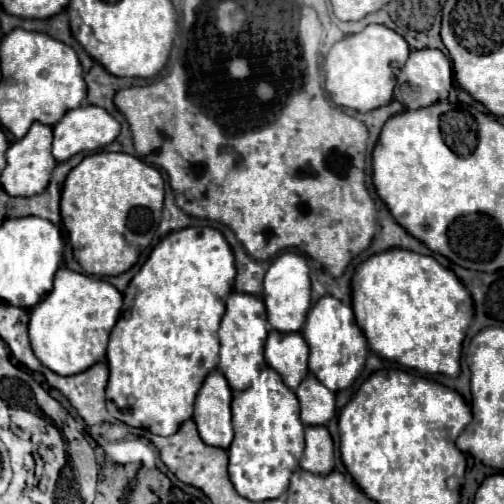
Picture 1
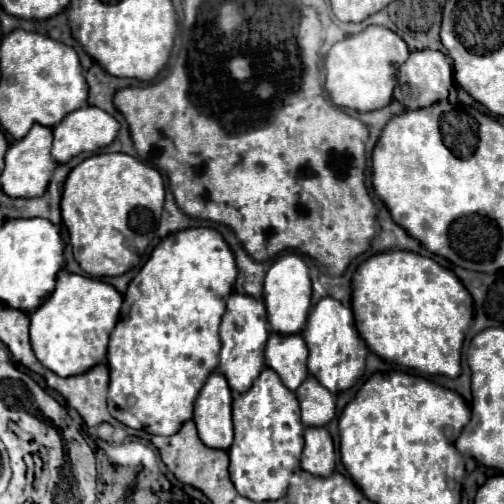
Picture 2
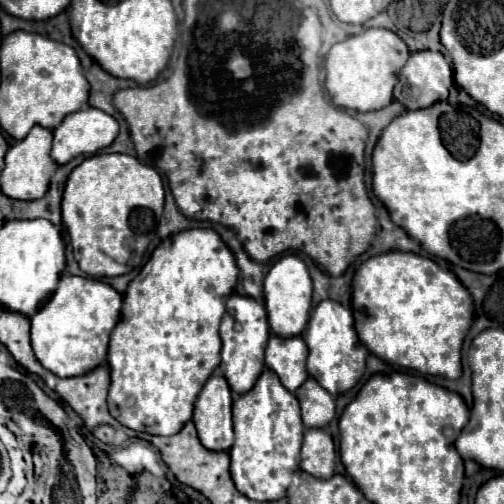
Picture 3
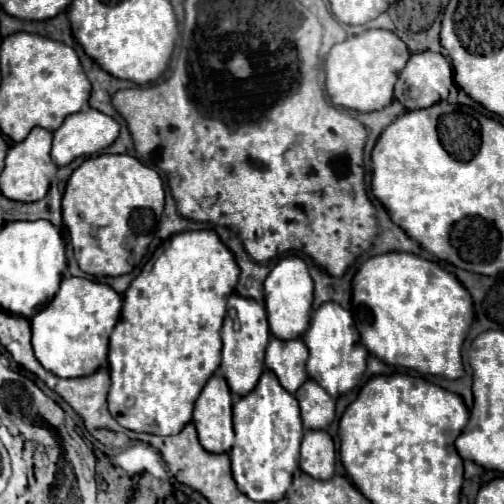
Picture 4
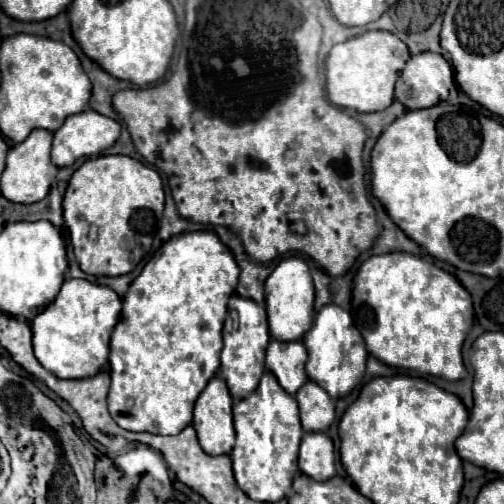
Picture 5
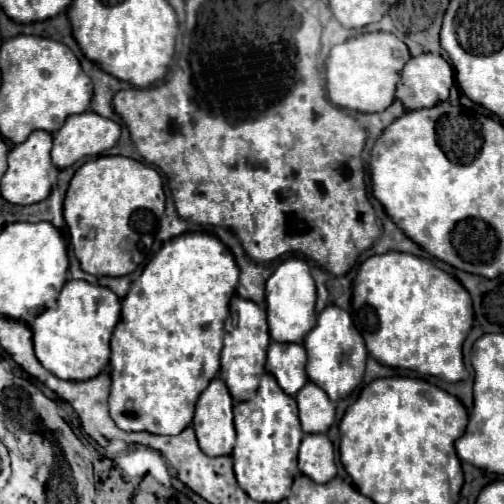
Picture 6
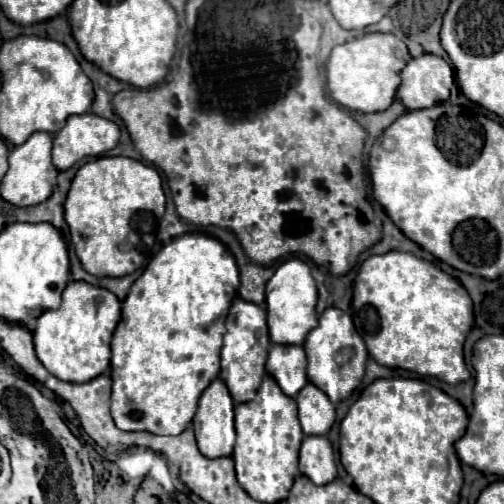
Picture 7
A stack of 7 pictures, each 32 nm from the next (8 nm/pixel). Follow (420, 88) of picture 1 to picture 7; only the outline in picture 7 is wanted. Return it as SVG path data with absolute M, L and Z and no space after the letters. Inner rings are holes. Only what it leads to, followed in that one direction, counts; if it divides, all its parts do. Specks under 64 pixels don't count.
M436 54L412 58L400 76L402 82L398 86L396 98L408 110L432 108L434 104L448 100L450 88L454 84L452 66Z

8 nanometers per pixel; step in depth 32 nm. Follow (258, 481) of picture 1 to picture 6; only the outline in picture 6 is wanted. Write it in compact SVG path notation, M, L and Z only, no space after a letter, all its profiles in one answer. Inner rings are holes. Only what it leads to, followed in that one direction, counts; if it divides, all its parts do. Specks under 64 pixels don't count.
M264 374L256 394L234 404L236 446L232 450L234 474L240 488L256 502L280 502L288 496L294 474L298 472L296 452L304 436L300 428L297 403L288 396L272 374Z

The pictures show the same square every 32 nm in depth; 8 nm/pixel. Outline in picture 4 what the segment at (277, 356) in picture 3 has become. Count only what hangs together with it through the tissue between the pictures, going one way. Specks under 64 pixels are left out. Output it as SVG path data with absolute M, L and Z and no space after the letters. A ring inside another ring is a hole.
M274 338L270 340L265 351L265 367L270 368L280 384L288 392L296 392L304 380L308 380L306 374L306 358L308 358L308 348L300 338L294 340L280 340Z

